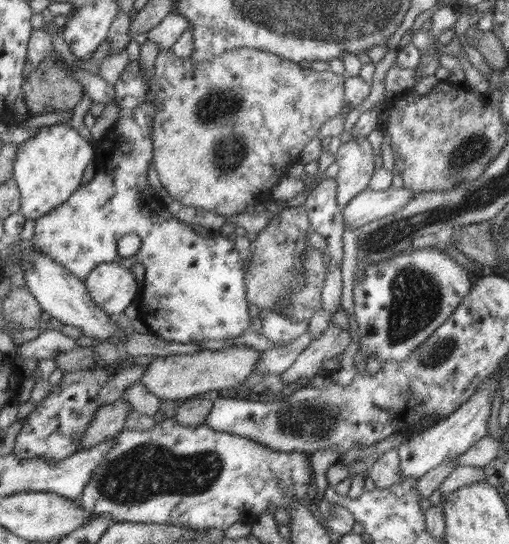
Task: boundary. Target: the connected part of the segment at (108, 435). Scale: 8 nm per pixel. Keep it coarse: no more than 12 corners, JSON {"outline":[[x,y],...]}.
{"outline":[[122,398],[100,407],[78,451],[113,439],[131,405]]}

